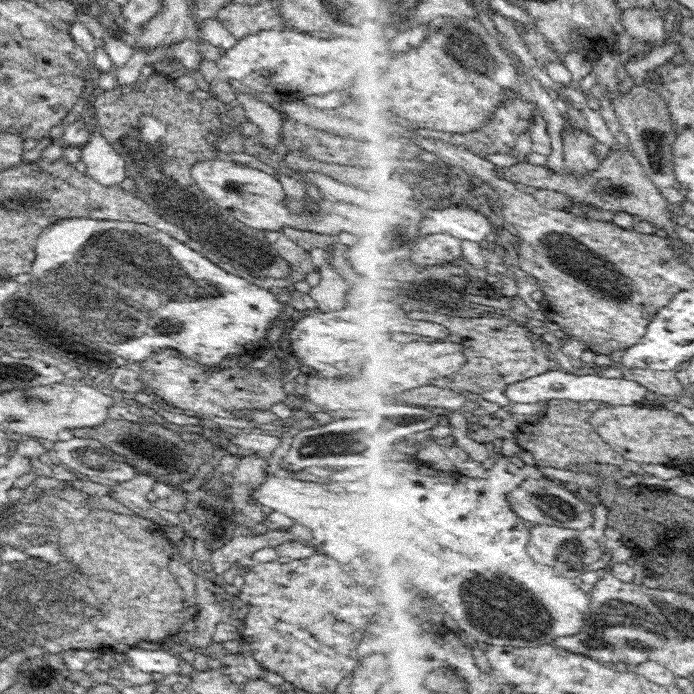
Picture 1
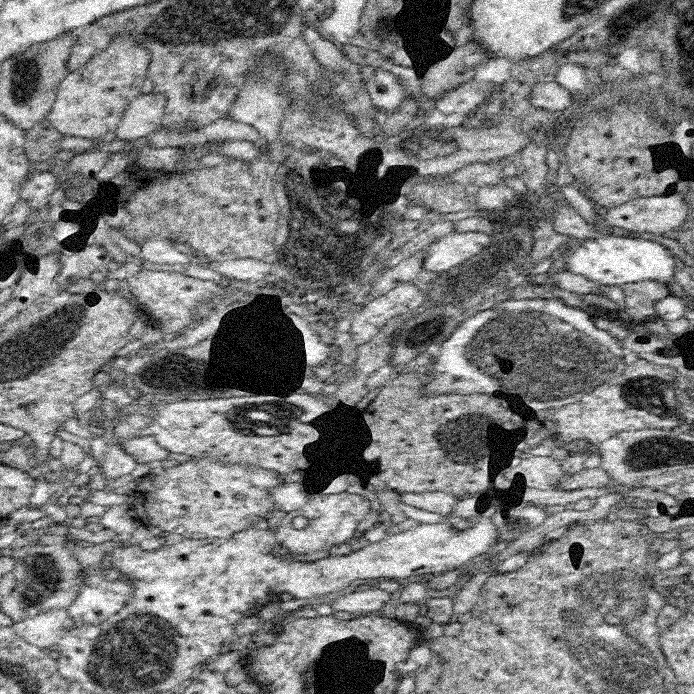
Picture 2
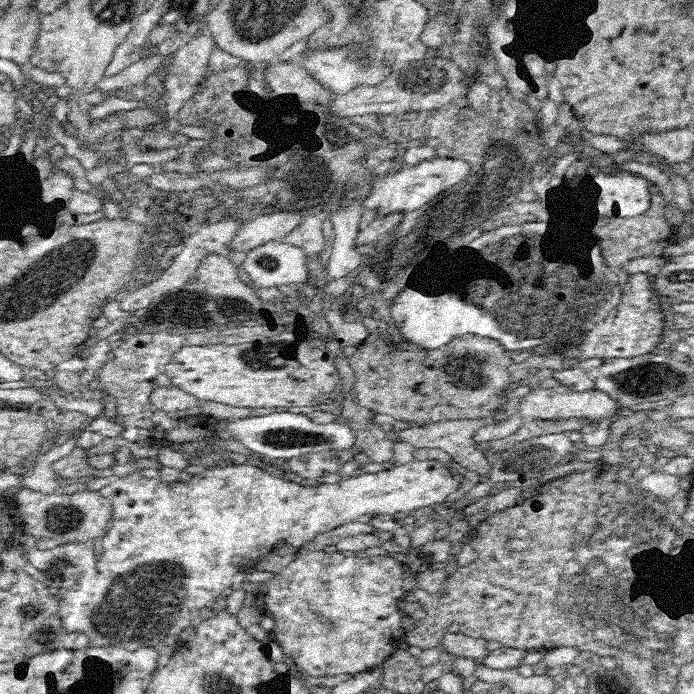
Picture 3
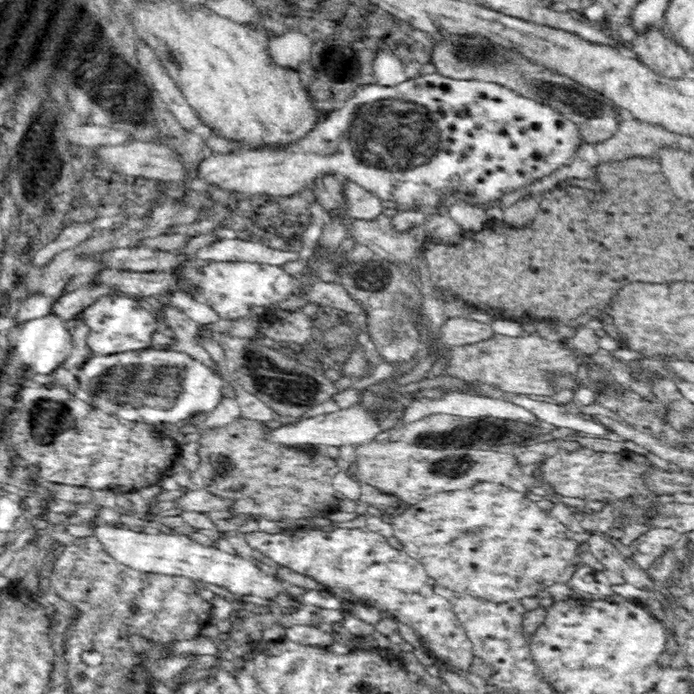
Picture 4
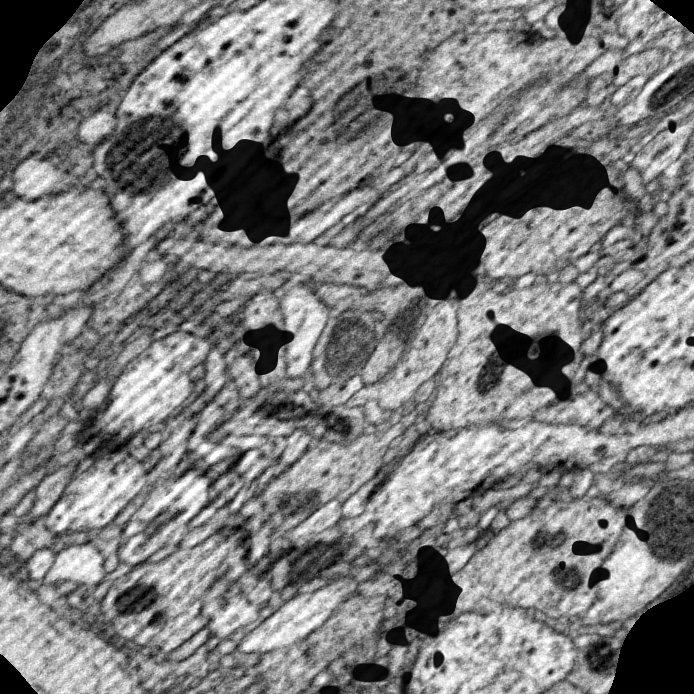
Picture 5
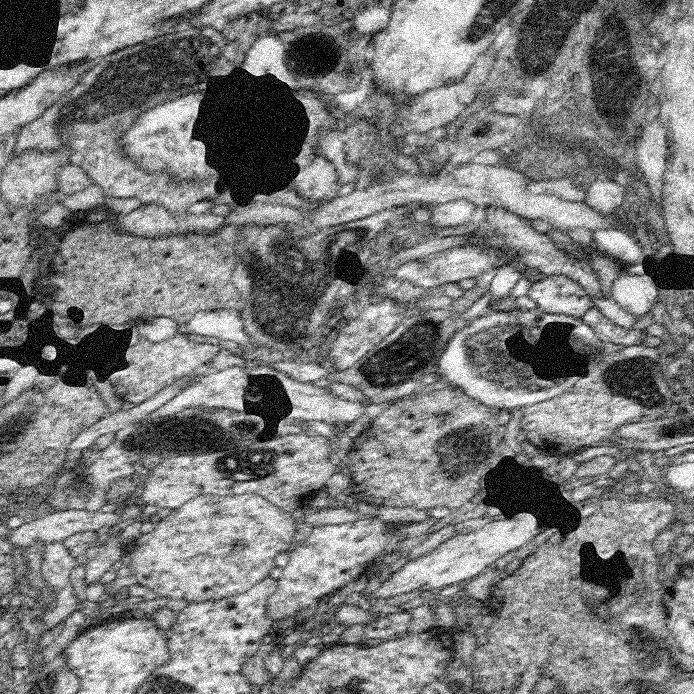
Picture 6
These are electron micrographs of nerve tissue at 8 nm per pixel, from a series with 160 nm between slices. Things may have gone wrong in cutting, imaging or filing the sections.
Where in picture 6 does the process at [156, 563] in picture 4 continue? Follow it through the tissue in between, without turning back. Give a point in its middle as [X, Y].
[464, 556]

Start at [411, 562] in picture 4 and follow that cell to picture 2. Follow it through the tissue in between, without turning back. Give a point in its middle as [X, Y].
[332, 519]

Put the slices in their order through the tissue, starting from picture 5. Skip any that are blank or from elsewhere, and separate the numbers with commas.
5, 4, 6, 2, 3, 1

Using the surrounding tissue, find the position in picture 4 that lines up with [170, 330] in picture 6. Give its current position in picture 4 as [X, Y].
[508, 325]

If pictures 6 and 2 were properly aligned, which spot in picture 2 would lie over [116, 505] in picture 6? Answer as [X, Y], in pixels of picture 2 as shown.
[121, 436]

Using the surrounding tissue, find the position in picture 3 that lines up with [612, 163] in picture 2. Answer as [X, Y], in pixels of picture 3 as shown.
[606, 91]

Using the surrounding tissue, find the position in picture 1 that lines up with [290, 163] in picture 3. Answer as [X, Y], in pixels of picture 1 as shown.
[361, 166]

